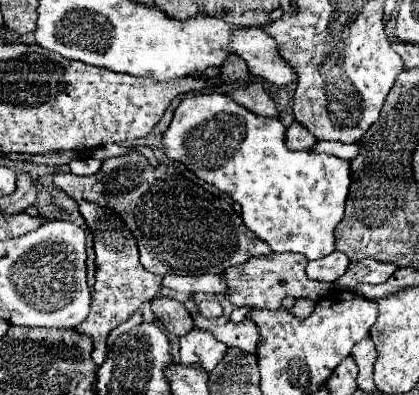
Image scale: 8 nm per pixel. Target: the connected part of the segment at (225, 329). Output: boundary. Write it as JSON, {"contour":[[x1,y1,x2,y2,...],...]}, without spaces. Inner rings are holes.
{"contour":[[192,297,184,303,184,307,190,311,196,327,210,331,218,341,226,343,228,347,240,347,242,351,254,353,254,349,258,345,258,339,260,339,254,321,244,319,240,323,232,323,229,318,224,316,217,319,204,317,202,313,196,311,196,301]]}

